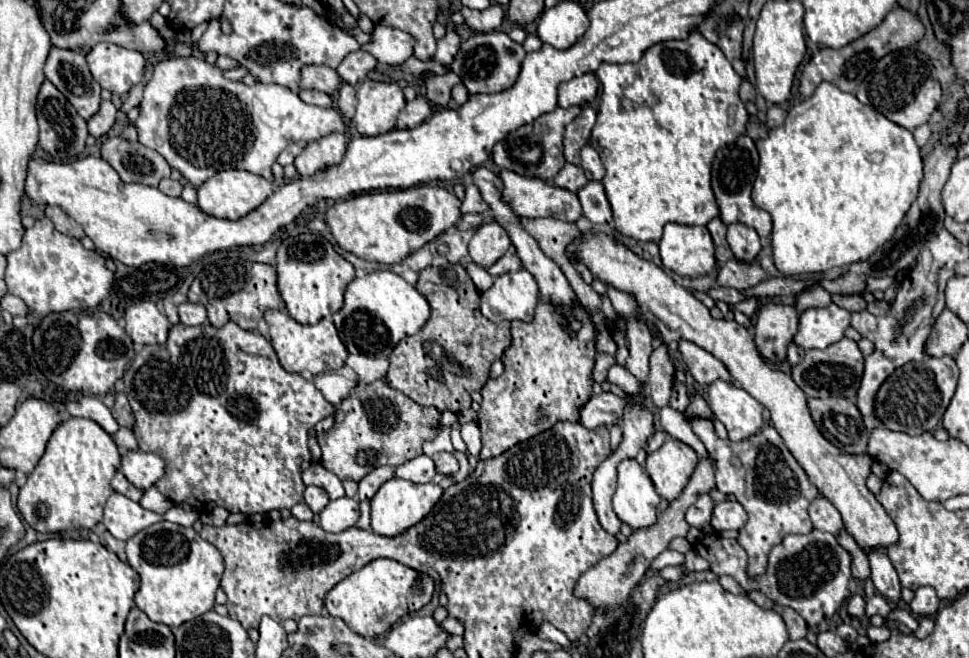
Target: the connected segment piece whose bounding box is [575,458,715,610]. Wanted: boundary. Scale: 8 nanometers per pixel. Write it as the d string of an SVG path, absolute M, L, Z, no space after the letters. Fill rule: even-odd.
M705 458L705 460L699 460L689 484L685 486L685 490L681 492L679 498L675 498L669 508L665 512L659 514L657 522L649 528L641 528L641 530L635 530L631 536L629 536L629 542L625 544L619 544L619 548L611 554L611 556L605 556L599 564L595 564L593 568L589 568L577 582L577 588L575 588L575 594L581 596L581 598L587 598L591 600L591 604L597 608L597 610L605 610L605 608L615 608L615 604L619 604L619 600L627 600L627 592L631 592L631 588L635 588L635 584L645 576L647 568L651 566L651 562L667 548L667 544L677 538L677 536L687 536L689 532L689 524L685 522L685 512L691 504L695 504L695 500L701 496L701 494L709 494L711 490L715 488L715 470L713 470L713 464L711 464L711 458Z

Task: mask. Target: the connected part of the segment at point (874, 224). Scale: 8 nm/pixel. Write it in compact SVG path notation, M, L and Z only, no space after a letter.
M821 82L813 96L793 106L783 126L769 130L769 136L755 140L755 146L761 162L753 186L753 202L773 218L773 258L777 270L785 276L825 272L867 260L871 252L893 236L923 178L921 152L913 134L829 82Z

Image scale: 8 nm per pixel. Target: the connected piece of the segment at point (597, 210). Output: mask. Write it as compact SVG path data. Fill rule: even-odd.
M589 182L585 188L581 188L577 192L577 198L581 202L583 216L587 220L601 224L601 226L609 226L613 222L611 206L609 206L609 200L605 196L601 182Z

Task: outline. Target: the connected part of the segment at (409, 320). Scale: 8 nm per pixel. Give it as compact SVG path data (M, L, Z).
M375 270L349 282L345 290L345 304L333 320L345 348L351 354L387 358L399 340L421 330L421 326L429 320L429 312L431 308L427 300L415 290L415 286L407 284L391 270Z

